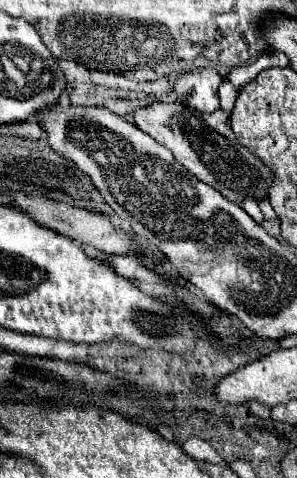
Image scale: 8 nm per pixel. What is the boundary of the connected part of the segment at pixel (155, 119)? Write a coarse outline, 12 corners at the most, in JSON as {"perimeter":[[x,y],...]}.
{"perimeter":[[155,103],[133,123],[229,201],[267,199],[273,173],[229,113]]}

